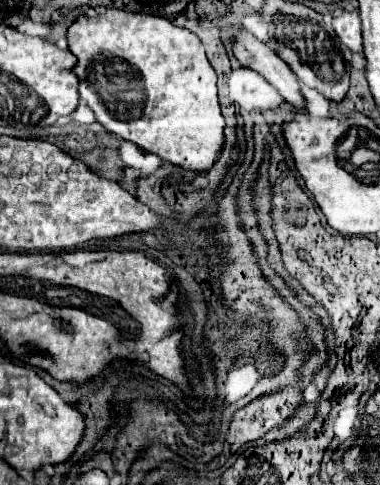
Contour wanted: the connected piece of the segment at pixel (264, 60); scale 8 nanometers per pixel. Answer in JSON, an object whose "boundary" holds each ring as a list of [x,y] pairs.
{"boundary":[[[243,31],[233,43],[233,53],[243,67],[263,75],[289,105],[293,105],[297,111],[305,111],[305,97],[301,93],[299,79],[289,69],[289,65],[271,51],[271,47]]]}

